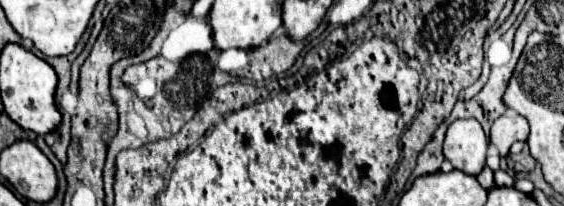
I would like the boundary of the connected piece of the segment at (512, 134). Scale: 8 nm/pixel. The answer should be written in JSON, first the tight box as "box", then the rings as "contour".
{"box":[491,110,529,168],"contour":[[[507,110],[503,116],[499,116],[491,126],[491,142],[499,148],[499,154],[506,158],[509,168],[513,168],[514,162],[507,157],[511,144],[521,140],[525,142],[529,136],[529,124],[523,116]]]}

